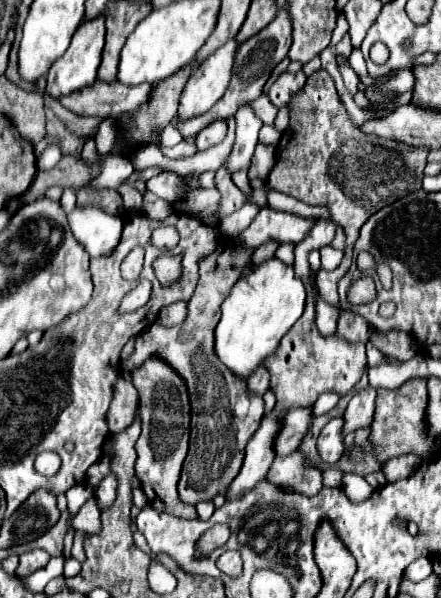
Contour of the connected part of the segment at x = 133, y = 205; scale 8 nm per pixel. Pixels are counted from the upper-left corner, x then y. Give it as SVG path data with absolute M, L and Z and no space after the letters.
M124 180L116 190L118 190L118 194L122 196L124 210L140 210L142 206L142 194L140 194L132 184L128 184L128 180Z

